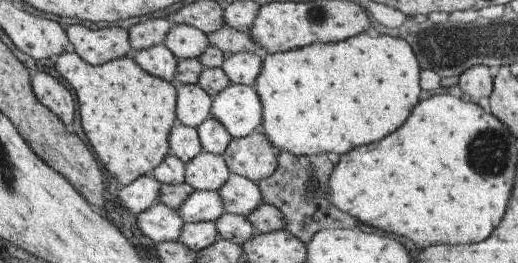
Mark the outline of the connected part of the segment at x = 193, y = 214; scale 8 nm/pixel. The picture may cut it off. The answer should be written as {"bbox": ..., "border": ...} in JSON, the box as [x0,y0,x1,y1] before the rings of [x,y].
{"bbox":[177,190,225,223],"border":[[[194,190],[177,209],[185,223],[215,222],[225,212],[221,194],[213,190]]]}

